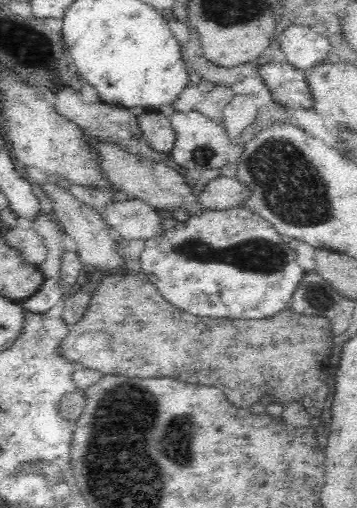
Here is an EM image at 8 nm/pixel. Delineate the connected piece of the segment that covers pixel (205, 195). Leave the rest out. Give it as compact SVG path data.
M218 175L210 180L197 196L197 203L204 210L226 211L241 208L242 204L253 198L253 191L239 178Z

